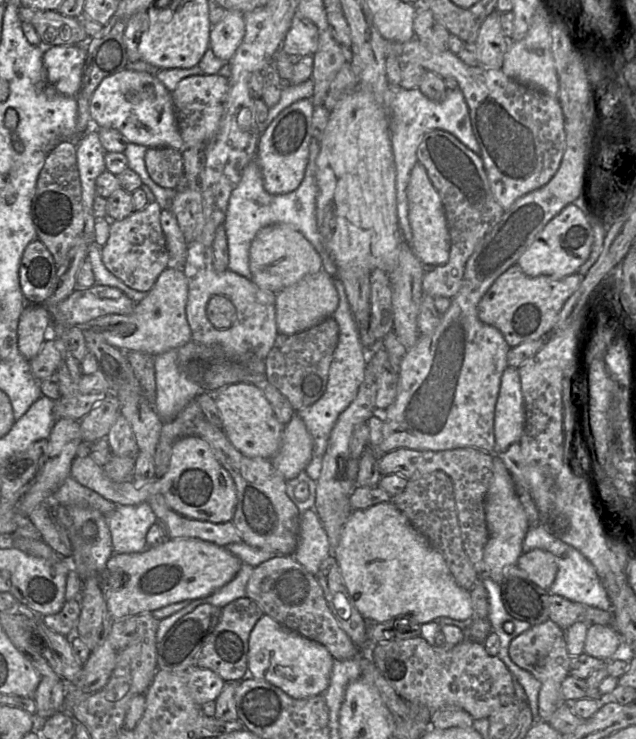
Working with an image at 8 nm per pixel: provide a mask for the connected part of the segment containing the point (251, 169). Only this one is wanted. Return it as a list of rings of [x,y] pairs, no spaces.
[[[312,137],[304,178],[295,191],[283,195],[272,195],[266,191],[262,172],[256,158],[247,165],[239,184],[231,193],[226,220],[224,222],[229,249],[229,270],[250,279],[249,250],[253,239],[261,228],[271,224],[281,223],[288,224],[302,233],[321,256],[323,261],[322,271],[326,271],[331,276],[337,277],[338,268],[325,249],[317,228],[316,198],[318,187],[316,182],[316,159],[319,151],[320,142]]]

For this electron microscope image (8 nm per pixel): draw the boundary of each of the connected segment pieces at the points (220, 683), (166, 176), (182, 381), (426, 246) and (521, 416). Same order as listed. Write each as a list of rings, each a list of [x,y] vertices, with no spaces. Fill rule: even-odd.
[[[194,665],[187,671],[189,692],[199,706],[208,701],[215,701],[226,684],[226,681],[213,670]]]
[[[149,147],[145,164],[151,179],[163,188],[177,189],[183,183],[183,151],[171,147]]]
[[[190,341],[187,344],[171,349],[167,352],[159,354],[154,358],[155,382],[156,382],[156,400],[154,409],[163,423],[170,422],[204,389],[192,381],[180,366],[180,361],[189,359],[188,357],[216,355],[216,349],[208,349],[207,347]]]
[[[417,162],[413,167],[408,189],[409,222],[412,230],[412,248],[422,264],[441,266],[450,255],[450,234],[441,198],[430,181],[425,167]]]
[[[507,367],[500,380],[499,393],[494,411],[493,453],[504,452],[511,444],[519,442],[525,425],[525,408],[518,368]]]

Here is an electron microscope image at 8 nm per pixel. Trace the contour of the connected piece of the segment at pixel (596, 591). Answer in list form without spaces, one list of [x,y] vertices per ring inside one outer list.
[[[540,524],[529,528],[523,540],[523,553],[533,549],[546,550],[557,558],[558,571],[554,582],[548,590],[550,595],[559,595],[571,601],[593,606],[602,610],[612,610],[612,603],[594,566],[578,550],[552,536]]]

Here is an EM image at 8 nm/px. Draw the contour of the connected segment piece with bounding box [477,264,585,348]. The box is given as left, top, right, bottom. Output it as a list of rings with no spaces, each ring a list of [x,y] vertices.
[[[514,264],[494,281],[481,298],[477,308],[478,318],[497,328],[510,348],[544,338],[556,323],[567,299],[579,288],[584,276],[575,272],[563,277],[530,277]]]

